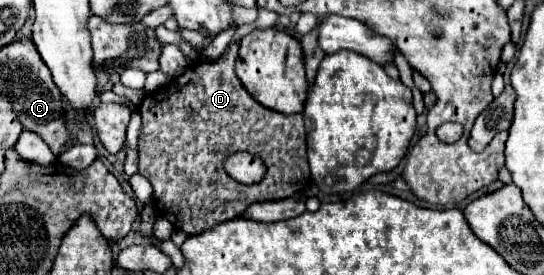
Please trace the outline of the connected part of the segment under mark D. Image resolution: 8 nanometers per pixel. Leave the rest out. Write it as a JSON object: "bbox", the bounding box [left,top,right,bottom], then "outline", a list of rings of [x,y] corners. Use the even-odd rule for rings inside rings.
{"bbox":[138,42,310,234],"outline":[[[230,42],[222,56],[216,60],[204,60],[200,64],[192,64],[180,74],[174,82],[164,86],[154,94],[146,94],[138,112],[142,116],[142,132],[140,132],[140,174],[150,180],[154,186],[156,204],[162,208],[158,210],[160,216],[166,216],[174,228],[184,230],[188,234],[200,234],[220,222],[232,220],[240,216],[246,206],[252,202],[266,202],[266,200],[282,200],[300,190],[304,190],[310,182],[310,170],[306,160],[306,130],[304,130],[304,116],[302,114],[280,114],[262,104],[258,104],[242,86],[234,72],[234,62],[238,58],[238,42]],[[236,152],[250,152],[258,156],[264,166],[266,174],[256,184],[240,184],[238,180],[230,178],[224,170],[224,160]]]}

